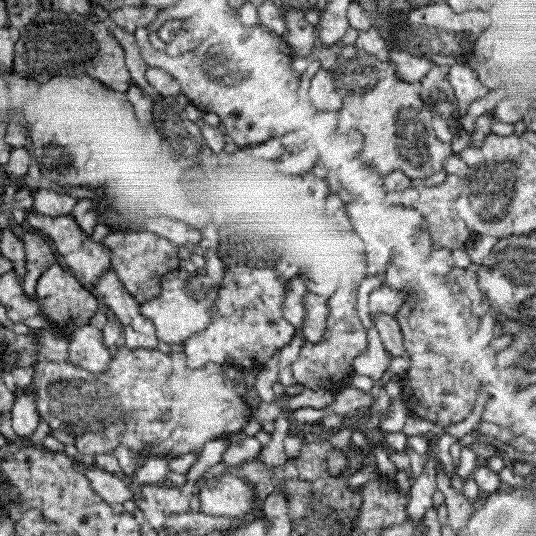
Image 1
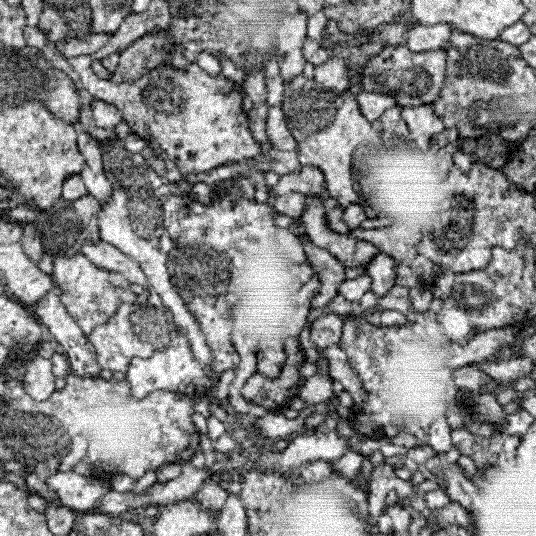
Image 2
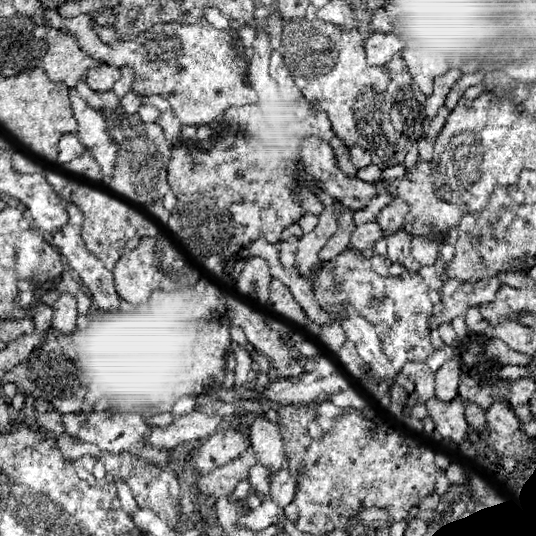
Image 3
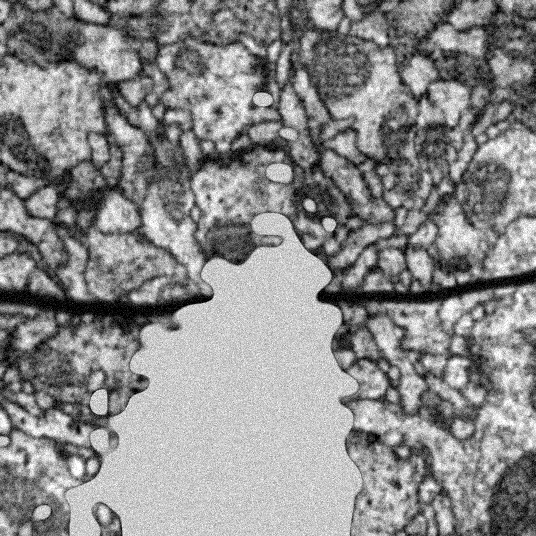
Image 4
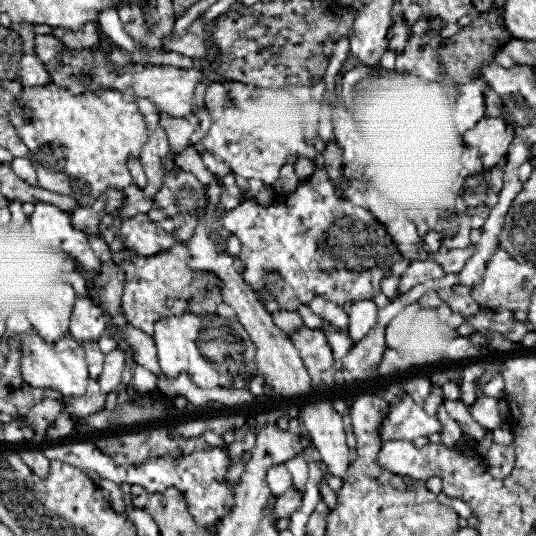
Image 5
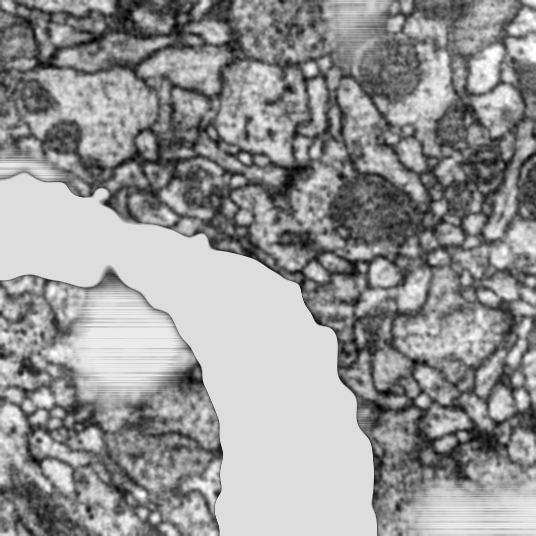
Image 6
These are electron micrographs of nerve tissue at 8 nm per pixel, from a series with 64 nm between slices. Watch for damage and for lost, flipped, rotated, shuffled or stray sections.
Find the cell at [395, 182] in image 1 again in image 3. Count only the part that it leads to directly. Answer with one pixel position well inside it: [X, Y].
[360, 156]

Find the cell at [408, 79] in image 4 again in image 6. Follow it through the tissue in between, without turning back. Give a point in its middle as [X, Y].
[483, 74]

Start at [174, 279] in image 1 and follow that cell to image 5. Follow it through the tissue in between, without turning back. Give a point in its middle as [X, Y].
[214, 351]

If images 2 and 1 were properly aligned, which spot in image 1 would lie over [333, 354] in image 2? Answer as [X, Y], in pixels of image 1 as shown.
[387, 327]

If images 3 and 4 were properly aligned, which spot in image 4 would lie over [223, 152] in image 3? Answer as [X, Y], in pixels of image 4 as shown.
[246, 170]

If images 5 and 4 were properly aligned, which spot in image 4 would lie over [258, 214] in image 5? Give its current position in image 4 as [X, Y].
[217, 178]

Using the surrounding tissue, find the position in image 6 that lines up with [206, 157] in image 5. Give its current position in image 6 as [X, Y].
[216, 135]

